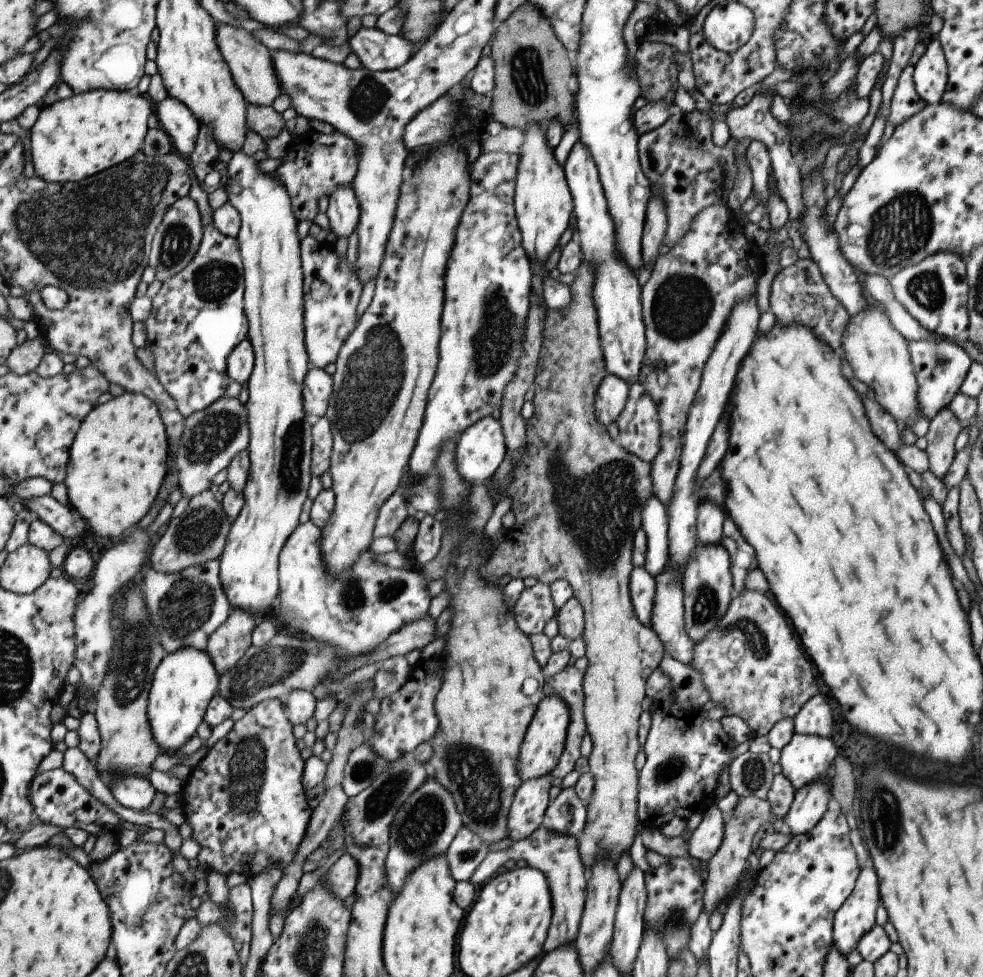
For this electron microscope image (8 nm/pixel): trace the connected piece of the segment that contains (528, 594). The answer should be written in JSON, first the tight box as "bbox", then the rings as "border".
{"bbox":[511,582,555,637],"border":[[[537,582],[531,588],[524,588],[519,594],[511,612],[513,621],[527,637],[541,632],[540,627],[555,614],[550,589],[547,585]]]}

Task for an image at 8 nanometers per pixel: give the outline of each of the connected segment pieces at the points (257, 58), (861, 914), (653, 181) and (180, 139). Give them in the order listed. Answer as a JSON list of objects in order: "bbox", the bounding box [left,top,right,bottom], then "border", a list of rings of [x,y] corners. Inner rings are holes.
[{"bbox":[215,22,281,106],"border":[[[215,22],[215,42],[217,42],[217,50],[227,64],[235,87],[241,92],[245,102],[259,106],[271,105],[281,94],[279,80],[275,78],[275,70],[273,70],[271,51],[257,38],[253,38],[250,32],[220,22]]]},{"bbox":[832,866,879,956],"border":[[[865,866],[858,873],[851,894],[833,916],[832,944],[843,956],[855,948],[859,938],[875,925],[875,910],[879,900],[874,869]]]},{"bbox":[638,108,739,247],"border":[[[695,108],[687,112],[679,112],[669,116],[658,128],[645,132],[638,137],[638,156],[641,164],[641,171],[647,180],[649,180],[650,194],[661,192],[663,198],[663,208],[665,208],[666,226],[664,233],[664,244],[669,247],[675,246],[689,230],[691,220],[703,212],[703,208],[709,208],[711,204],[726,206],[728,194],[733,187],[733,182],[737,173],[737,164],[735,163],[734,148],[739,143],[735,136],[728,136],[724,145],[717,147],[711,142],[711,124],[717,120],[715,113],[707,112],[701,114]]]},{"bbox":[153,96,199,156],"border":[[[165,96],[165,100],[153,105],[159,127],[169,138],[172,149],[183,156],[191,156],[199,136],[199,124],[179,100]]]}]

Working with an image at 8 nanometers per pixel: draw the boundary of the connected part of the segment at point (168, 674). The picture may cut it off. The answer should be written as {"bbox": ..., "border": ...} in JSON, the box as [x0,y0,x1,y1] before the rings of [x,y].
{"bbox":[146,647,218,755],"border":[[[183,647],[166,654],[153,672],[146,701],[147,722],[159,754],[180,755],[174,751],[196,735],[217,688],[218,676],[205,651]]]}

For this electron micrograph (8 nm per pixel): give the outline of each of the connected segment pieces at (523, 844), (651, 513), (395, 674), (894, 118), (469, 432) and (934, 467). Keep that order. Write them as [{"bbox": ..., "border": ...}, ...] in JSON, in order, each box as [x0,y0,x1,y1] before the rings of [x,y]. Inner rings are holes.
[{"bbox":[468,826,586,952],"border":[[[539,826],[534,832],[531,832],[527,838],[517,840],[505,850],[489,852],[473,873],[469,876],[468,882],[475,888],[481,888],[487,880],[494,877],[503,869],[503,864],[509,860],[523,860],[527,866],[537,868],[543,872],[549,884],[549,893],[551,894],[551,920],[548,927],[542,952],[551,952],[561,944],[574,944],[577,936],[579,922],[584,908],[586,896],[586,870],[581,864],[579,852],[577,852],[577,840],[573,836],[561,836],[555,832],[545,830]]]},{"bbox":[640,495,668,576],"border":[[[654,495],[651,496],[651,498],[647,498],[647,500],[643,502],[643,506],[641,506],[640,530],[643,530],[647,544],[643,568],[645,568],[647,573],[651,574],[651,576],[657,576],[657,574],[659,574],[659,572],[661,572],[668,564],[667,526],[668,522],[665,506],[663,506]]]},{"bbox":[371,656,411,700],"border":[[[405,656],[387,658],[377,668],[372,678],[373,694],[371,698],[379,700],[397,691],[409,678],[411,668]]]},{"bbox":[886,64,925,128],"border":[[[907,64],[905,68],[901,70],[896,86],[893,88],[889,115],[886,116],[887,122],[889,122],[893,128],[897,128],[899,124],[903,124],[903,120],[907,120],[909,116],[913,116],[915,112],[919,112],[919,110],[925,106],[913,88],[913,70],[913,66]]]},{"bbox":[455,416,505,486],"border":[[[487,416],[457,436],[455,472],[469,486],[489,480],[505,457],[503,432],[498,420]]]},{"bbox":[924,408,964,480],"border":[[[941,408],[929,419],[929,430],[925,434],[927,448],[924,451],[929,472],[939,480],[943,480],[947,474],[949,464],[956,454],[953,450],[955,439],[963,427],[964,424],[957,421],[947,408]]]}]

